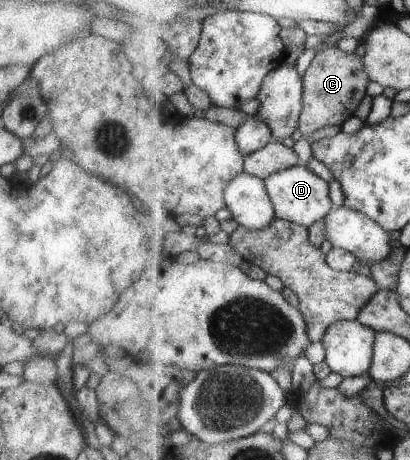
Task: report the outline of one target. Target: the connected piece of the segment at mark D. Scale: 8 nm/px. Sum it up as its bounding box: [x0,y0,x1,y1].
[266,164,333,227]

